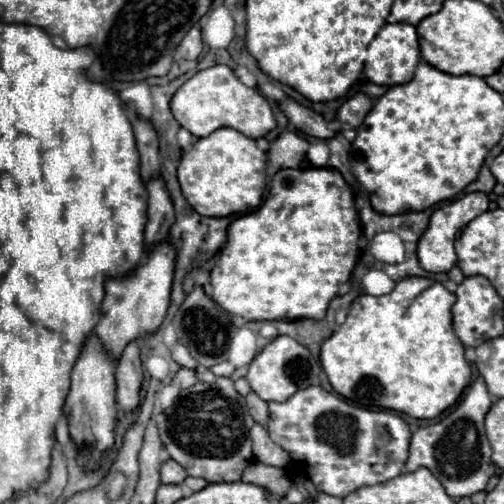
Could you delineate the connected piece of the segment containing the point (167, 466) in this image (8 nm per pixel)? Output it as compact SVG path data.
M167 460L161 466L161 484L183 484L185 478L187 472L175 460Z

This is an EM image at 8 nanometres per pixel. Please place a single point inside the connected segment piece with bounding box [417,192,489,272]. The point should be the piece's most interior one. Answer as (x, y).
(435, 251)

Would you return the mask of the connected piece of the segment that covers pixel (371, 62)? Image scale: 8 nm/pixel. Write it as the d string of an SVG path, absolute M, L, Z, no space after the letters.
M385 24L367 48L367 60L365 60L363 72L373 84L383 84L383 86L407 84L413 78L419 62L421 62L421 48L419 48L419 36L417 36L415 26Z

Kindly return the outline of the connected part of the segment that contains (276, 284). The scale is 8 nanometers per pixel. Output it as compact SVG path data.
M295 168L295 170L283 170L283 172L277 172L271 180L271 186L269 188L269 194L265 198L265 202L249 212L249 214L243 214L239 218L235 218L229 228L227 228L227 244L225 248L219 252L219 260L215 264L215 268L211 270L211 286L213 286L213 300L229 314L235 314L235 316L241 316L249 322L261 322L261 320L297 320L297 318L313 318L313 320L321 320L329 308L329 302L337 296L339 292L339 286L349 282L351 278L351 270L357 262L357 254L359 254L359 236L361 236L361 226L359 226L359 214L357 214L357 208L355 208L355 202L353 202L353 194L347 186L347 182L343 180L343 176L339 172L335 172L333 168Z

